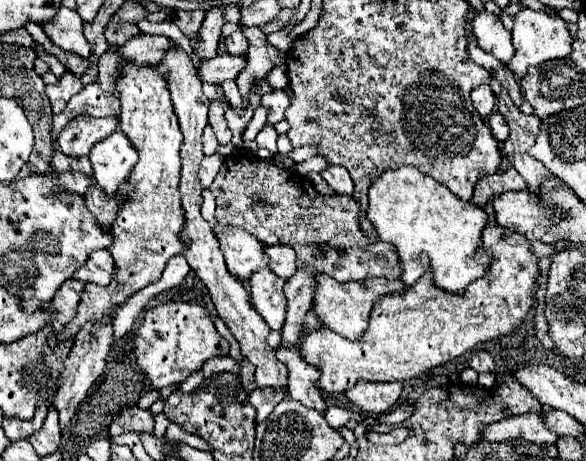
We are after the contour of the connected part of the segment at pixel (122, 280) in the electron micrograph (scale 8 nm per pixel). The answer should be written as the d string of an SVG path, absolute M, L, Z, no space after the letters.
M127 64L123 68L123 76L117 80L117 88L121 92L121 132L137 150L139 160L127 178L129 186L123 206L111 224L113 244L107 250L115 260L115 274L105 288L97 284L85 286L77 316L56 336L59 344L75 338L85 322L95 320L101 324L115 312L115 308L123 306L131 294L139 292L151 282L157 282L165 270L167 260L171 256L179 256L185 250L185 244L179 238L181 230L185 228L179 196L179 148L183 144L183 134L169 100L167 82L155 68L139 68L135 64Z

